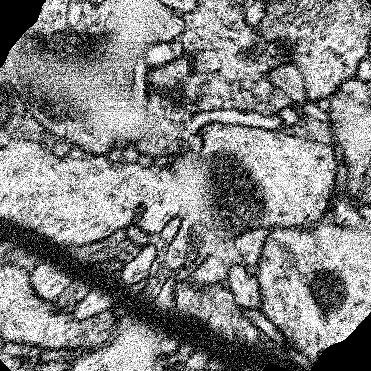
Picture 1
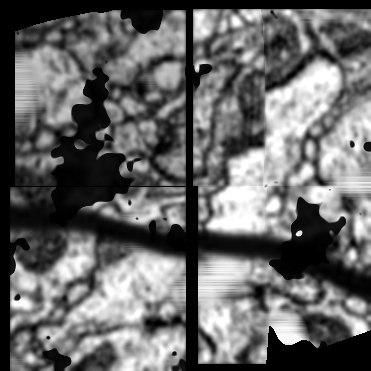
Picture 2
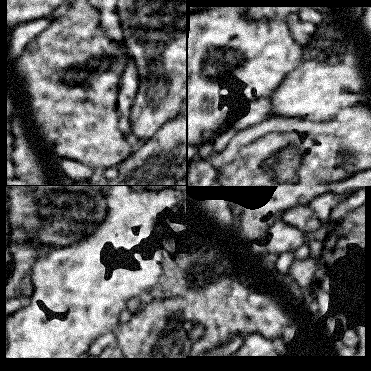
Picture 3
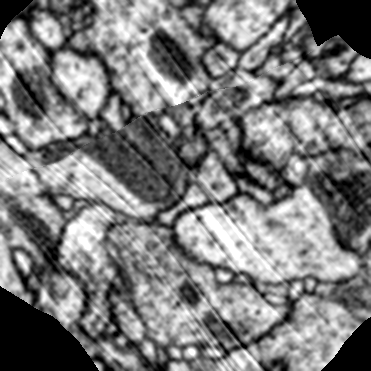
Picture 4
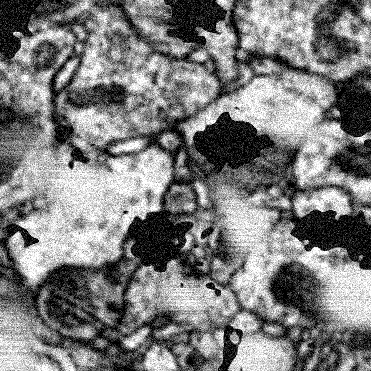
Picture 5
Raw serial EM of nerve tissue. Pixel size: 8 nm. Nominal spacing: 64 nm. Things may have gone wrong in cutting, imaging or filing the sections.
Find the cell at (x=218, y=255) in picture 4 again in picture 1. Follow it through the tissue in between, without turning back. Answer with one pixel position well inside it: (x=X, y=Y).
(x=87, y=202)

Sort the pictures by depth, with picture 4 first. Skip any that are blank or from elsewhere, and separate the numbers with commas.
4, 2, 5, 3, 1

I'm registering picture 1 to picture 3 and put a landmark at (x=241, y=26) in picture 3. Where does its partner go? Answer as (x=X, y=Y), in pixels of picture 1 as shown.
(x=289, y=300)

